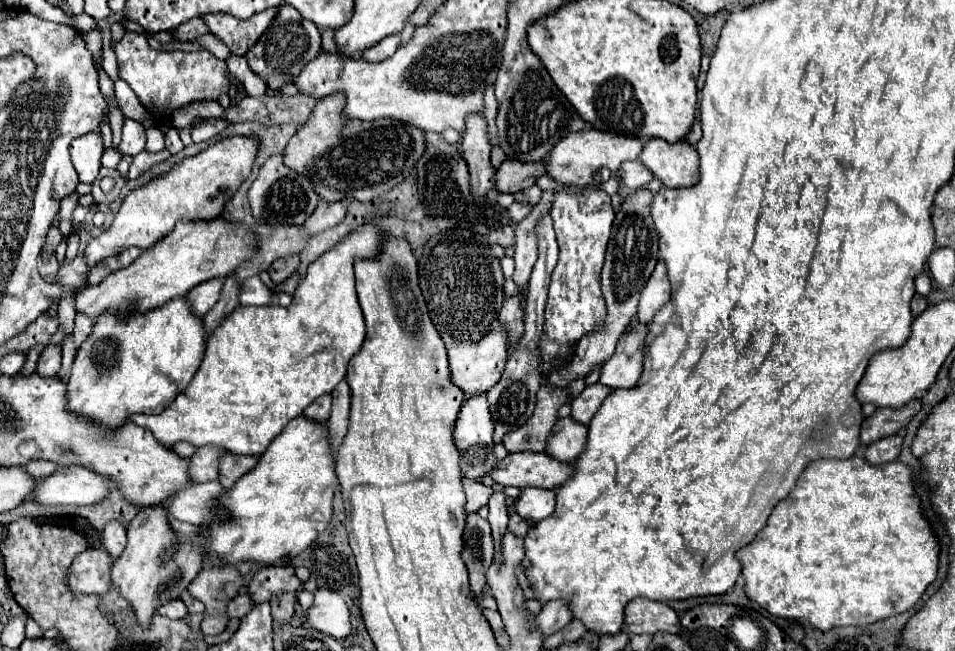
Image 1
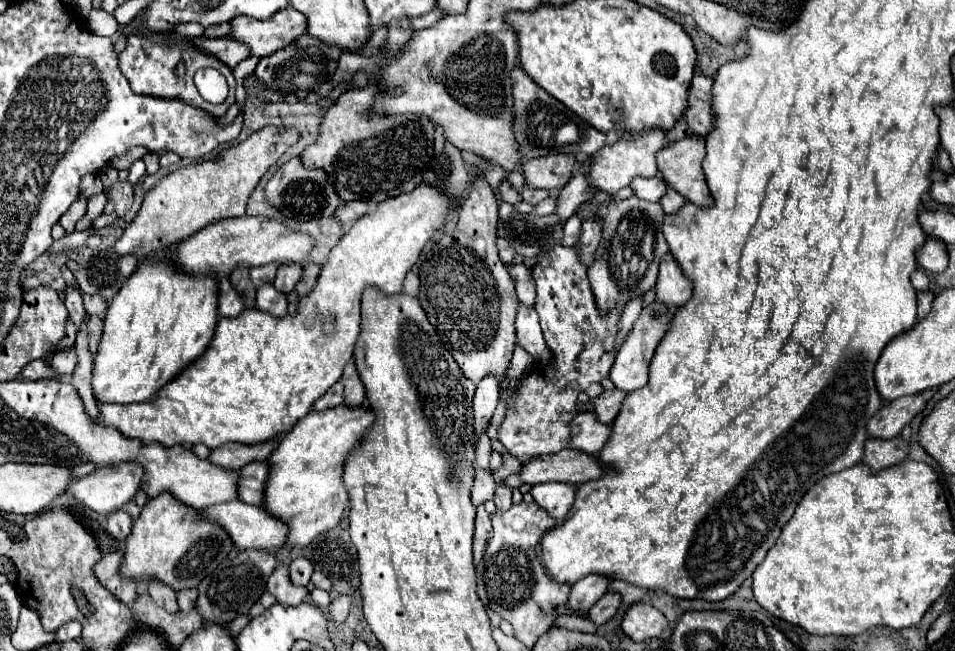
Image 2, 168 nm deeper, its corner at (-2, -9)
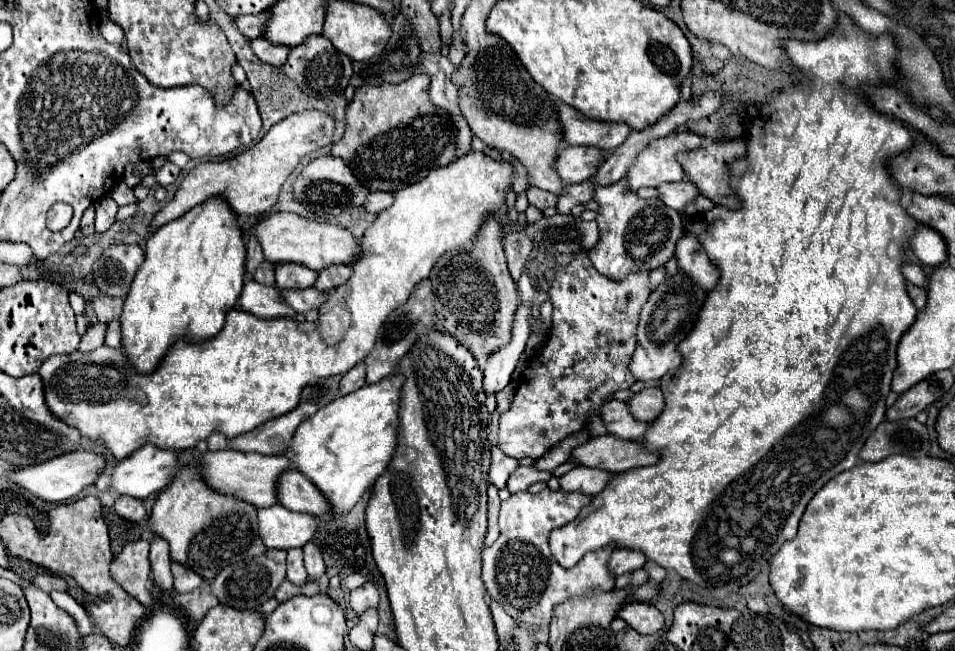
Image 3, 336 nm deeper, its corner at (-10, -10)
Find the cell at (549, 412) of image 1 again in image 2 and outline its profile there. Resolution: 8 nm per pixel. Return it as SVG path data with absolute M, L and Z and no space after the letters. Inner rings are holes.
M558 245L552 251L548 251L548 255L538 265L534 265L532 277L536 281L536 305L534 307L540 315L544 339L546 339L546 345L550 347L554 359L546 367L536 367L534 371L538 371L538 373L530 373L522 381L516 409L514 409L514 413L512 411L506 413L506 419L500 427L500 443L506 447L508 453L518 457L518 461L528 461L536 455L558 453L558 451L568 447L568 435L570 435L568 425L576 417L578 393L584 391L584 393L588 393L588 397L598 397L604 391L598 381L608 377L610 367L614 363L614 357L616 357L614 339L616 339L618 321L620 321L618 309L614 309L606 317L598 315L596 305L594 305L594 297L592 297L592 291L588 285L588 277L586 277L586 265L580 263L578 253L572 247Z

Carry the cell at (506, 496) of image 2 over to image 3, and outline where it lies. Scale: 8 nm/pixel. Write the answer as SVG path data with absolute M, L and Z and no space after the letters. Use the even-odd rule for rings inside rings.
M518 466L514 470L514 474L508 478L508 490L514 494L514 492L526 490L530 484L540 482L542 478L550 478L550 476L552 476L552 472L548 472L548 470L536 470L534 466Z

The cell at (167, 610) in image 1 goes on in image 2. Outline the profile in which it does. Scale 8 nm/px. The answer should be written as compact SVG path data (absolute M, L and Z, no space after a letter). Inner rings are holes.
M150 581L148 593L154 599L154 603L160 605L162 609L166 609L168 613L178 613L180 611L178 601L176 601L176 593L170 587L166 587L166 585L158 583L158 581Z

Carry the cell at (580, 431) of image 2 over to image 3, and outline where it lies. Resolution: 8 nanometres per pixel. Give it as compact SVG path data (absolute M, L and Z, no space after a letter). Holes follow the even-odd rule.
M608 400L602 406L602 420L610 434L628 440L642 440L648 428L648 422L636 422L636 418L632 418L632 412L628 410L628 404L620 400Z

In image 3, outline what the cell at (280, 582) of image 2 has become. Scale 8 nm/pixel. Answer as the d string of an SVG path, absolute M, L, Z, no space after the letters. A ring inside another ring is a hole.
M302 548L288 550L288 576L286 578L296 586L300 586L308 580L306 568L304 568L304 562L302 562Z

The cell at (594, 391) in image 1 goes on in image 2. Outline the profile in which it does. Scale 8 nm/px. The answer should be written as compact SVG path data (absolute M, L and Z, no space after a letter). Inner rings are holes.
M610 389L610 391L604 391L602 395L598 395L596 399L590 399L592 403L592 411L596 413L596 419L600 423L612 423L614 417L618 415L618 409L620 409L620 403L624 401L626 393L620 391L620 389Z

